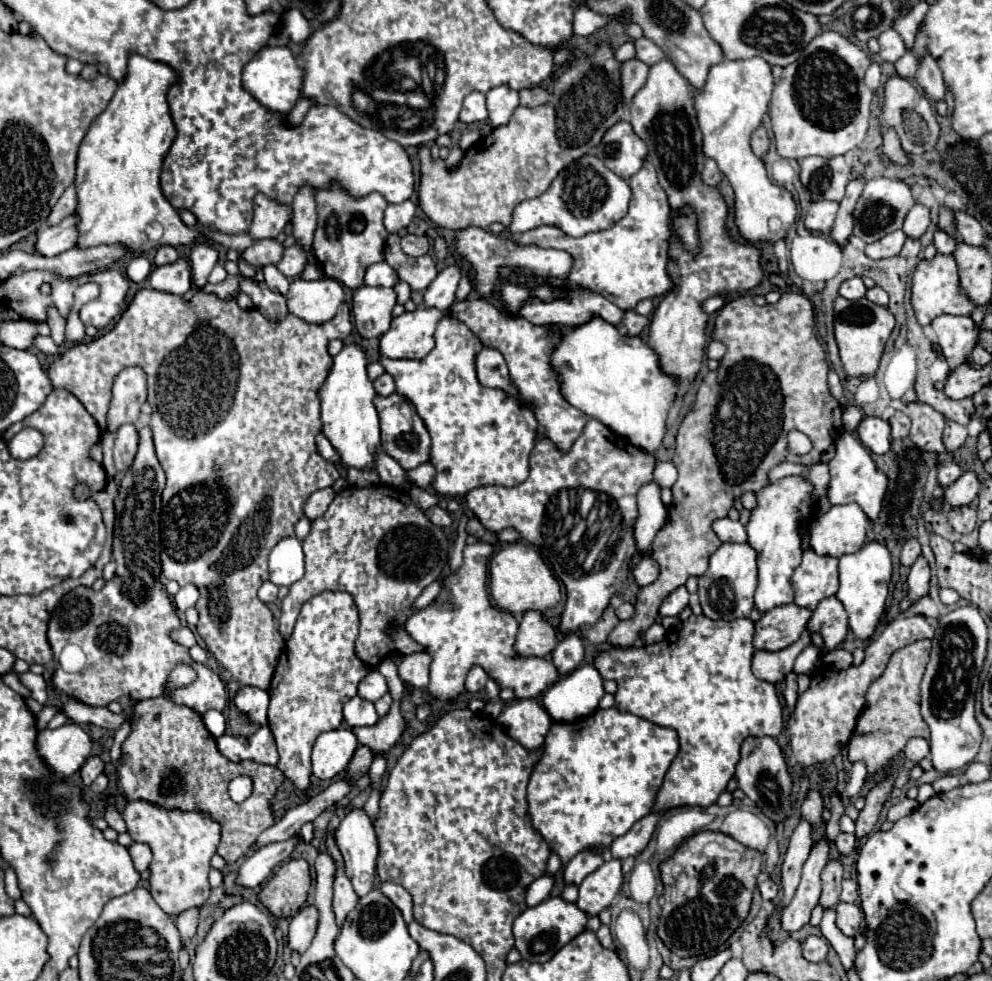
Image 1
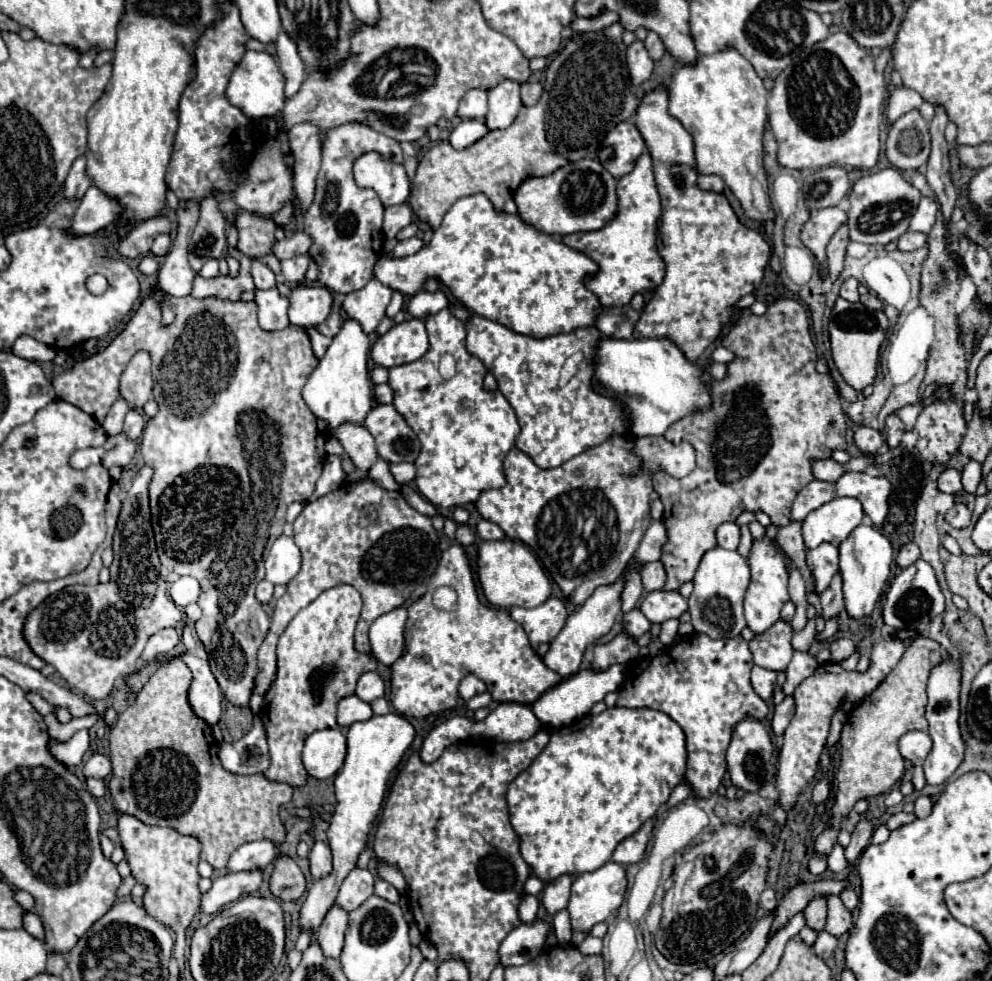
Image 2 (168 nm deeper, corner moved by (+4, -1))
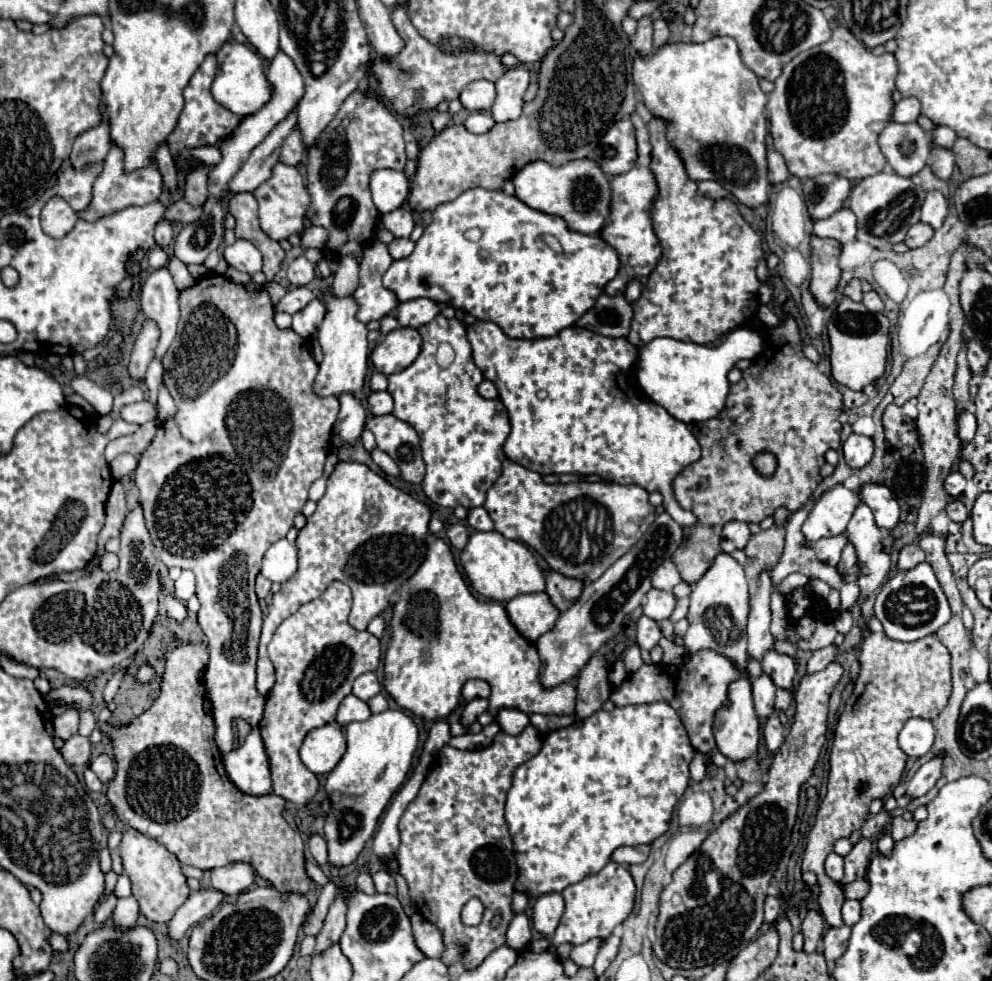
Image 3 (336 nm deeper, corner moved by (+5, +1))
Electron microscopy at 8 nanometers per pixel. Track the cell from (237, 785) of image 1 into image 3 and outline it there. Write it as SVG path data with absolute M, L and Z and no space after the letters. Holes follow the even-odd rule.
M257 729L249 733L239 749L223 755L229 781L245 795L271 795L271 771L269 759L263 747L263 739Z

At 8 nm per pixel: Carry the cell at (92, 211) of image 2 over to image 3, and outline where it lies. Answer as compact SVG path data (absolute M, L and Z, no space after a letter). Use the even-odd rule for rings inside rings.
M111 143L111 149L105 157L105 171L97 177L97 183L93 185L93 207L85 211L85 219L97 219L97 215L109 215L109 211L117 211L117 207L129 207L129 203L137 203L137 205L151 203L153 199L159 199L163 189L165 189L163 177L155 161L151 161L143 169L125 171L123 151L115 143Z

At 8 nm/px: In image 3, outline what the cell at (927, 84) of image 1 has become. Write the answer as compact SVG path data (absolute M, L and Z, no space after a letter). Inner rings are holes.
M931 145L931 155L933 155L933 163L931 163L933 173L935 173L937 177L941 177L941 179L949 179L951 173L953 173L953 167L955 167L953 153Z

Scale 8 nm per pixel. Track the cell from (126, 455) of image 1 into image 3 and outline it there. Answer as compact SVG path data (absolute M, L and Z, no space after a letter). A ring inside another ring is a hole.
M139 401L139 403L131 403L131 405L123 405L119 411L119 417L129 421L129 423L137 423L143 425L147 421L153 421L157 417L157 405L151 401Z

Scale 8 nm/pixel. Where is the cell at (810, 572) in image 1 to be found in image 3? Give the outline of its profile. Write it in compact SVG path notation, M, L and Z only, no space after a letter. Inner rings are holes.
M841 533L841 535L835 535L835 537L827 537L827 539L819 539L813 549L817 553L817 559L827 563L827 565L837 565L839 559L841 559L841 551L847 543L847 535Z

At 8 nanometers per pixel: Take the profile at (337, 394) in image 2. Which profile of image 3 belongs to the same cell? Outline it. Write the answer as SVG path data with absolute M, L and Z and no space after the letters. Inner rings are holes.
M327 291L323 293L321 301L327 313L317 333L317 341L323 349L323 361L319 365L319 373L315 379L315 391L317 395L335 395L335 397L341 395L341 391L349 391L359 397L367 373L367 355L369 355L367 325L355 317L359 305L353 295L335 297L331 291Z

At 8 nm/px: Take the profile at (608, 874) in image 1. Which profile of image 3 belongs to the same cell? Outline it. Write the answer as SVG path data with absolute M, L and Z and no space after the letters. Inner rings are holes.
M609 861L599 873L583 877L579 883L569 885L563 893L565 899L565 913L561 917L561 923L557 931L553 933L551 943L557 947L561 943L581 945L589 939L601 939L603 943L613 933L613 929L623 923L635 905L635 883L631 873L625 865L619 865L615 861Z

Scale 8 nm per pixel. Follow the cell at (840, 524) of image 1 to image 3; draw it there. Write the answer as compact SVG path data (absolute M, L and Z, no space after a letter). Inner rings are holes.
M835 485L825 491L809 511L803 523L803 535L807 541L815 543L821 537L833 537L845 531L853 511L861 503L859 493L845 489L843 485Z

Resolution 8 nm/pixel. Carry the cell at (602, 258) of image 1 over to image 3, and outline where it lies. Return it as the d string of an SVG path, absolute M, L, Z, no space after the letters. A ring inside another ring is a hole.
M637 113L631 115L631 121L635 125L639 159L631 171L611 177L611 191L613 191L613 203L609 215L611 221L601 231L601 237L611 247L615 247L621 259L621 271L613 281L609 281L609 287L605 287L605 293L609 295L623 295L625 283L629 279L647 277L657 265L657 259L661 259L661 245L653 233L653 225L649 223L649 203L653 203L653 195L657 195L657 183L653 183L653 173L649 171L649 131Z

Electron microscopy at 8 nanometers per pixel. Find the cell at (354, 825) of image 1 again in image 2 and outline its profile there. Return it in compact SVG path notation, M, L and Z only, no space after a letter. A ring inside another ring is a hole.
M354 867L342 881L336 901L346 911L354 911L372 895L372 891L374 891L374 875L366 867Z

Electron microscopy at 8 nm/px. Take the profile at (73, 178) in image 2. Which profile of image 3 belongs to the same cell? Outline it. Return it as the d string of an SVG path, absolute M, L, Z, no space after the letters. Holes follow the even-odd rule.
M103 121L93 129L83 131L77 135L73 143L73 153L71 153L71 163L73 167L83 167L89 163L89 159L105 159L109 151L109 123Z

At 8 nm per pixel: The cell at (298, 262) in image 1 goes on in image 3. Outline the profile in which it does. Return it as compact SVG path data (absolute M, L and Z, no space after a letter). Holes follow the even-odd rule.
M297 257L289 267L287 267L287 277L293 287L309 285L315 279L315 265L309 263L305 257Z

